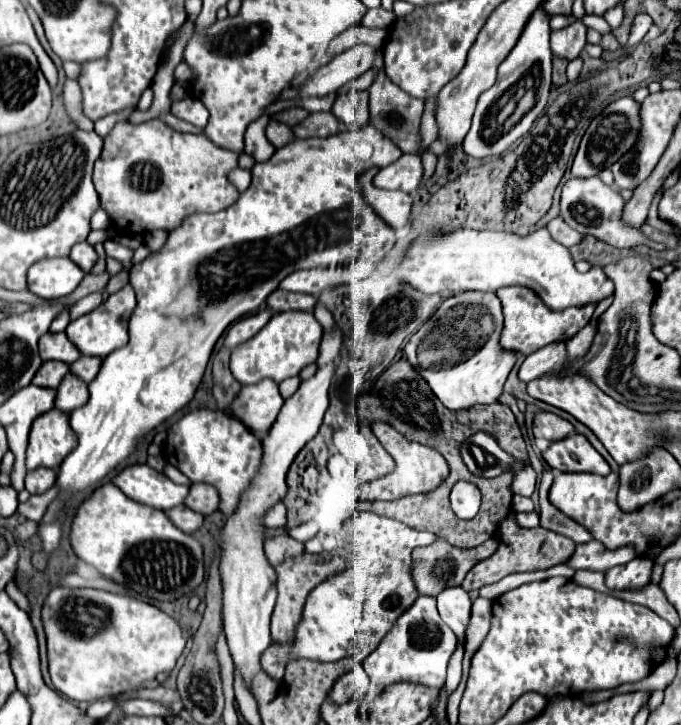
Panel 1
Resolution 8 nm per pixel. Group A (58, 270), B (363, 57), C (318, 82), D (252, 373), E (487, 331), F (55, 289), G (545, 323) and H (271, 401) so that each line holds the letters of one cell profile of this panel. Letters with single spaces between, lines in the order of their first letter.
A F
B C
D
E
G
H

